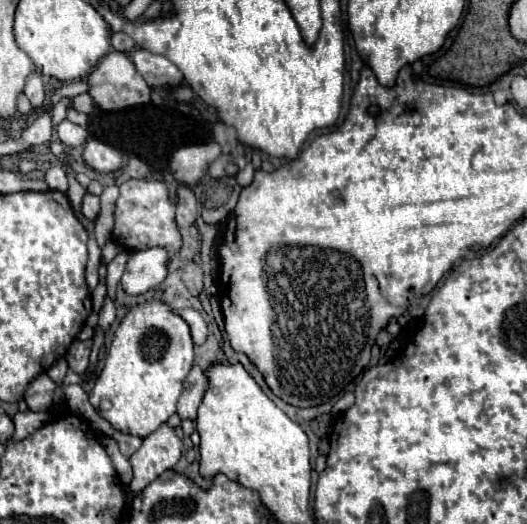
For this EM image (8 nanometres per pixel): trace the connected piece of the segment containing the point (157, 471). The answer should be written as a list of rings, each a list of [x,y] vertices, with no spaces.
[[[163,423],[157,431],[145,437],[141,449],[129,459],[133,467],[133,481],[129,485],[133,495],[139,495],[143,487],[155,481],[163,471],[173,469],[183,455],[183,443],[175,431]]]

